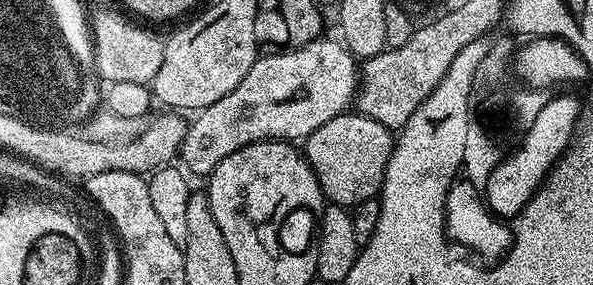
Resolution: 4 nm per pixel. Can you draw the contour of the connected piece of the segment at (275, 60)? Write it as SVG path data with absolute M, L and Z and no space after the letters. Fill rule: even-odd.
M324 40L257 56L242 83L230 95L222 95L218 103L210 103L210 107L191 118L178 154L179 160L184 160L183 168L189 174L207 175L226 155L234 155L234 151L250 143L303 142L322 123L330 123L330 119L345 112L353 104L358 88L358 61L339 40Z

